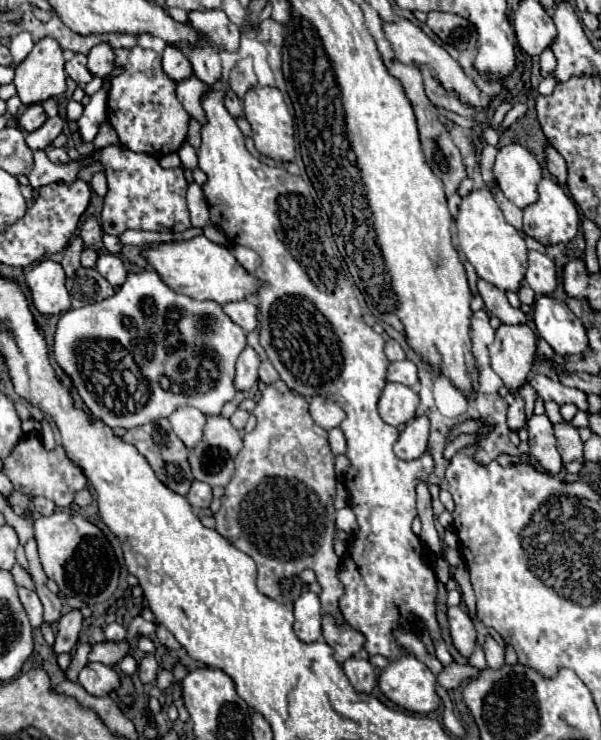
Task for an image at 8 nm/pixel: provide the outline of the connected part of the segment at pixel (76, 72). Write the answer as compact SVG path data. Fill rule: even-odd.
M76 53L68 63L66 63L66 73L70 79L74 79L80 87L84 87L86 83L92 81L92 73L86 67L86 55Z

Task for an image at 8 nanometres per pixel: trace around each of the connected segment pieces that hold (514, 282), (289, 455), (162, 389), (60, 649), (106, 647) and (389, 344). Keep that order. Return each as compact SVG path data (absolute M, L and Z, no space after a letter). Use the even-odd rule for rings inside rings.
M482 187L462 197L456 217L456 235L462 253L474 265L480 279L496 285L502 291L520 289L520 281L524 279L526 271L526 243L520 231L514 229L510 223L506 223L488 187Z
M276 381L262 391L260 401L252 409L256 417L256 429L244 435L244 447L236 457L236 469L230 483L224 487L222 507L214 515L216 531L226 537L234 547L244 551L256 561L258 567L258 591L270 599L280 599L282 587L278 581L282 577L300 575L304 569L316 573L316 581L322 587L320 603L322 611L334 617L336 625L344 625L344 617L338 607L338 599L344 589L336 577L340 559L332 549L334 541L334 495L336 495L336 475L334 475L334 455L328 447L328 433L316 425L308 413L308 401L302 395L292 393L286 383Z
M156 271L130 273L114 297L98 305L66 311L58 321L54 337L54 357L70 375L84 407L112 429L132 429L160 417L170 417L170 413L182 405L196 407L204 415L220 415L222 405L232 401L238 393L234 389L234 365L244 347L246 331L222 313L220 303L174 293ZM162 377L168 377L172 383L162 381Z
M78 609L62 615L56 623L56 641L54 641L54 653L72 653L78 643L78 633L82 627L82 615Z
M104 641L104 643L98 643L92 647L90 655L88 655L88 661L98 661L98 663L104 663L104 665L116 665L122 657L126 657L130 653L132 645L128 641Z
M394 339L386 341L384 353L386 353L386 357L388 357L390 361L400 361L400 359L404 359L404 357L406 357L406 355L404 355L404 351L402 351L402 347L400 347Z

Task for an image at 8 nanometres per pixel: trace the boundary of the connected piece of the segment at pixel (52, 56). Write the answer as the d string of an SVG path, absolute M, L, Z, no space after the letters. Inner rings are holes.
M44 37L34 45L26 61L16 67L14 85L24 105L34 105L66 91L64 55L58 41Z

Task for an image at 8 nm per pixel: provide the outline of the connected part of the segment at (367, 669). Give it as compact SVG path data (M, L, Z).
M348 659L342 669L358 693L370 693L376 687L376 673L366 659Z

